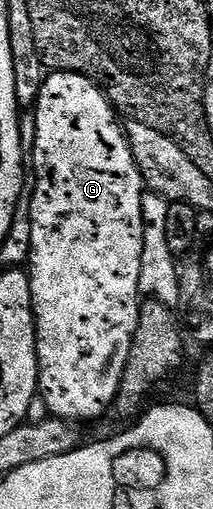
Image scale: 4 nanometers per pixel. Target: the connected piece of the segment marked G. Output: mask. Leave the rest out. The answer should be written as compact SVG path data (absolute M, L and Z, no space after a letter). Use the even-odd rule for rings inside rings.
M54 71L46 74L43 81L43 89L39 89L39 97L35 104L35 147L34 153L31 158L31 171L36 175L36 183L34 185L34 195L31 197L31 245L29 260L27 262L27 270L29 272L29 280L31 281L31 293L33 294L33 316L37 322L37 386L39 388L40 402L45 402L45 407L50 416L54 419L64 419L66 421L78 421L77 419L101 419L108 413L109 407L111 408L116 404L117 395L121 392L121 378L123 377L123 369L127 365L127 357L131 353L131 341L133 334L137 328L137 322L141 316L141 305L143 302L142 293L140 291L140 259L143 257L143 241L144 241L144 223L143 223L143 209L141 208L141 197L143 194L143 184L141 182L141 174L139 173L139 165L133 156L133 150L129 144L129 137L126 128L121 127L122 120L119 118L119 112L116 107L110 103L109 98L105 95L104 91L88 79L86 75L79 73L71 73L70 71Z

